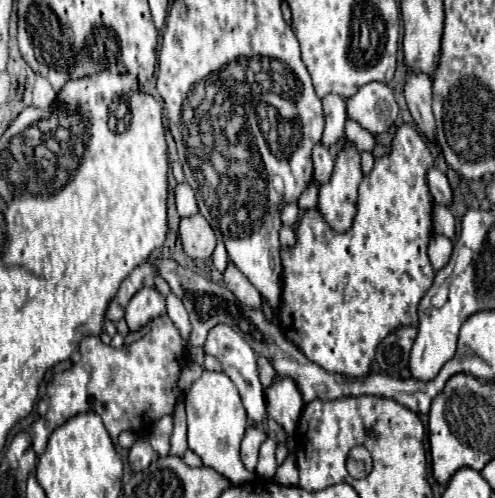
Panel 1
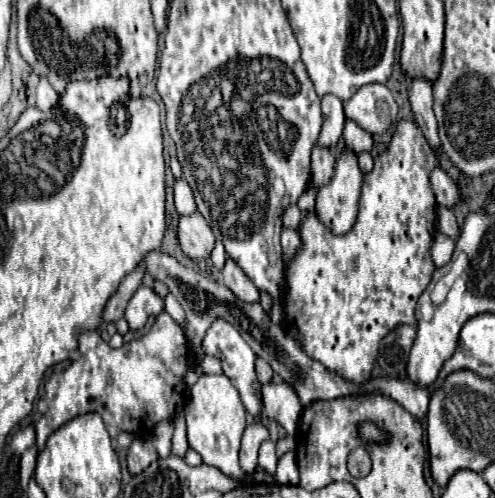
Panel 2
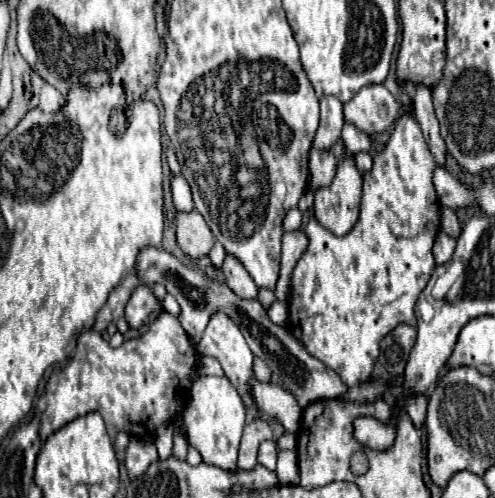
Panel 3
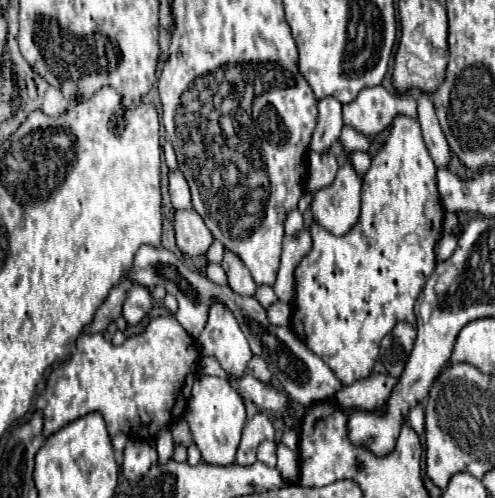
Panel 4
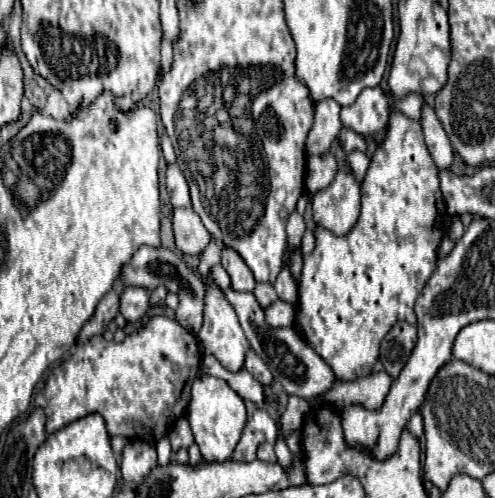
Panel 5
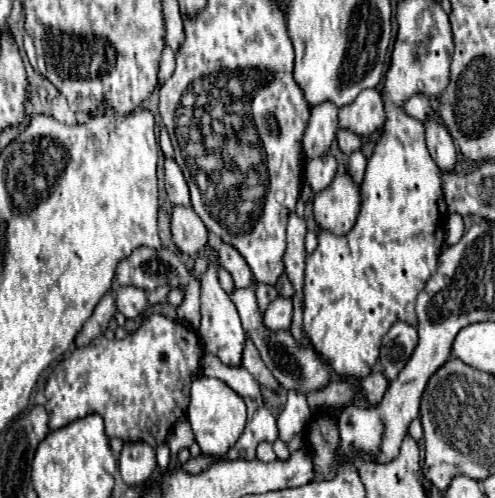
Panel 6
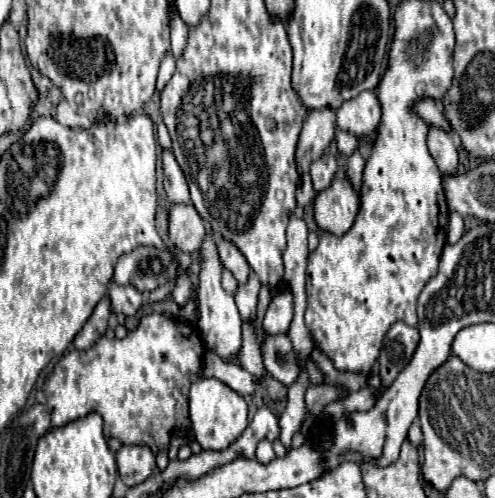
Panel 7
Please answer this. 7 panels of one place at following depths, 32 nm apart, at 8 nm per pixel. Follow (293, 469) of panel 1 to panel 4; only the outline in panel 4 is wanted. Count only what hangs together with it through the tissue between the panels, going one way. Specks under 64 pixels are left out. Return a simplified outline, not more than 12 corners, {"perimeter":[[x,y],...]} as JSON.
{"perimeter":[[282,442],[276,444],[278,470],[296,482],[298,456]]}

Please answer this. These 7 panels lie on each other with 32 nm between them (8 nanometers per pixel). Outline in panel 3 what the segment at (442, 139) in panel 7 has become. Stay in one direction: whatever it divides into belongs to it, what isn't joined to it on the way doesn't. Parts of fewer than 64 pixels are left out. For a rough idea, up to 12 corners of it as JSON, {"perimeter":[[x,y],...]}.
{"perimeter":[[418,84],[414,116],[438,166],[446,144],[432,108],[432,90]]}

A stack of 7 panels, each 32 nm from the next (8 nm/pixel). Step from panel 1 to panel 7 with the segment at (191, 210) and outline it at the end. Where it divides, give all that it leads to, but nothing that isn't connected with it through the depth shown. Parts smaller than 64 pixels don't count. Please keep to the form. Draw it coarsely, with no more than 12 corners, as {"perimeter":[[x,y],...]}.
{"perimeter":[[162,150],[164,190],[172,204],[190,204],[174,154]]}

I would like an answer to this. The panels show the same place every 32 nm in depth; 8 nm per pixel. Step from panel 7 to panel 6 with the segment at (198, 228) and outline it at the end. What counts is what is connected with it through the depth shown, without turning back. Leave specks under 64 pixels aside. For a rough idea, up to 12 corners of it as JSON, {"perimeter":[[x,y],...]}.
{"perimeter":[[174,206],[172,240],[184,254],[198,254],[208,230],[192,206]]}

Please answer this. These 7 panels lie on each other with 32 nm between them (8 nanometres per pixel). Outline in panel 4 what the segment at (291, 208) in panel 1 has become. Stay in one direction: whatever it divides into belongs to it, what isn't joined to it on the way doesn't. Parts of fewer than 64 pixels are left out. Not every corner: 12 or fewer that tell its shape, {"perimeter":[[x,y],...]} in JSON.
{"perimeter":[[292,210],[286,218],[286,234],[298,236],[304,230],[302,214]]}

